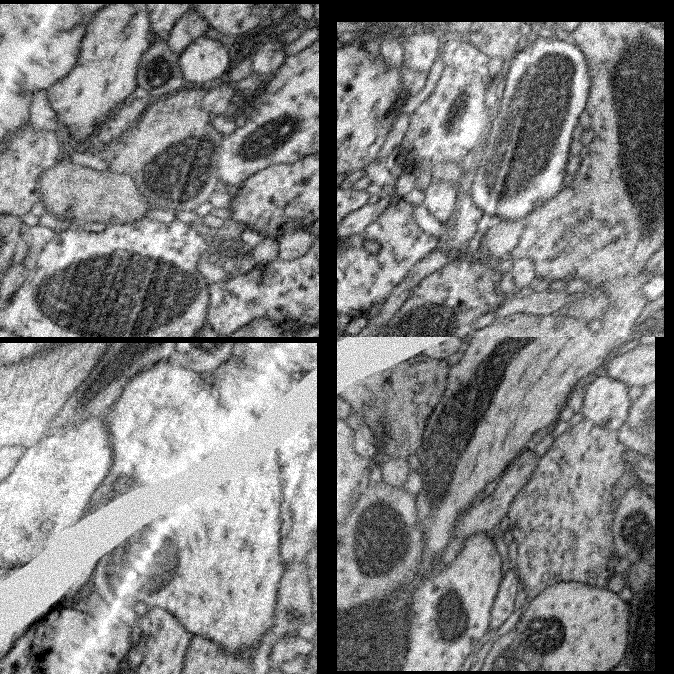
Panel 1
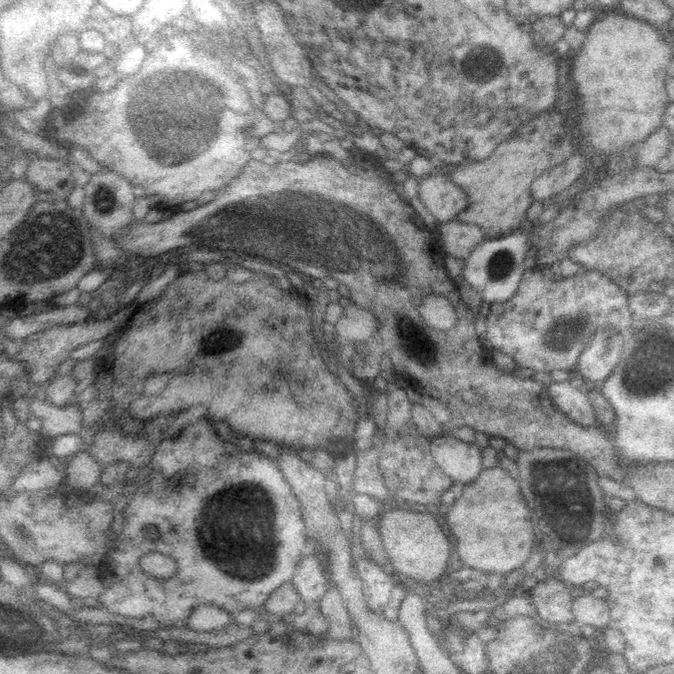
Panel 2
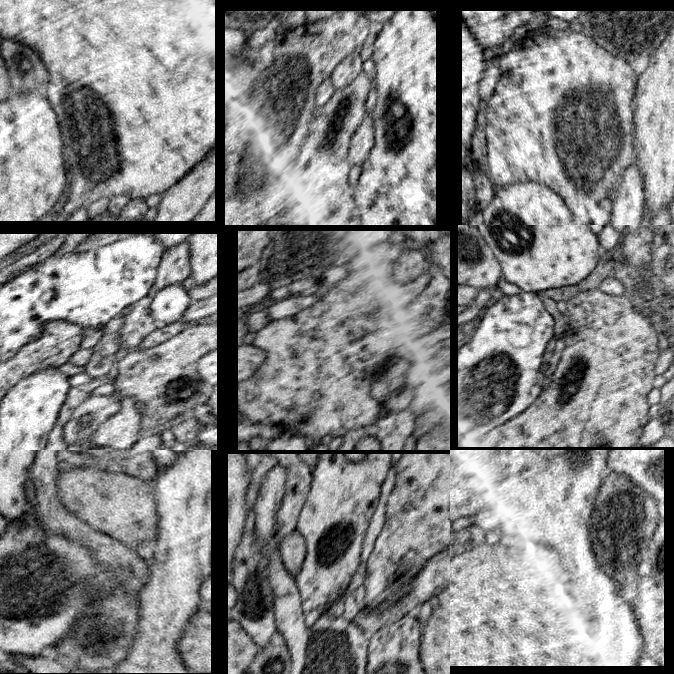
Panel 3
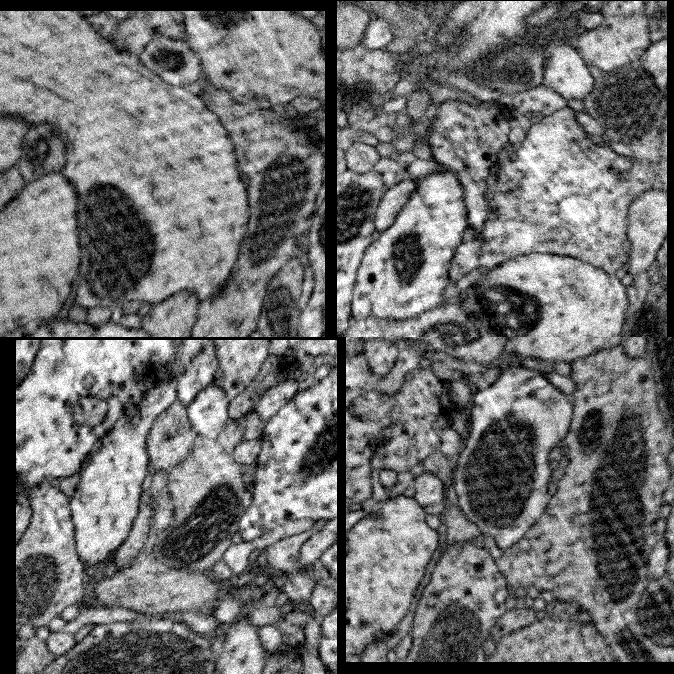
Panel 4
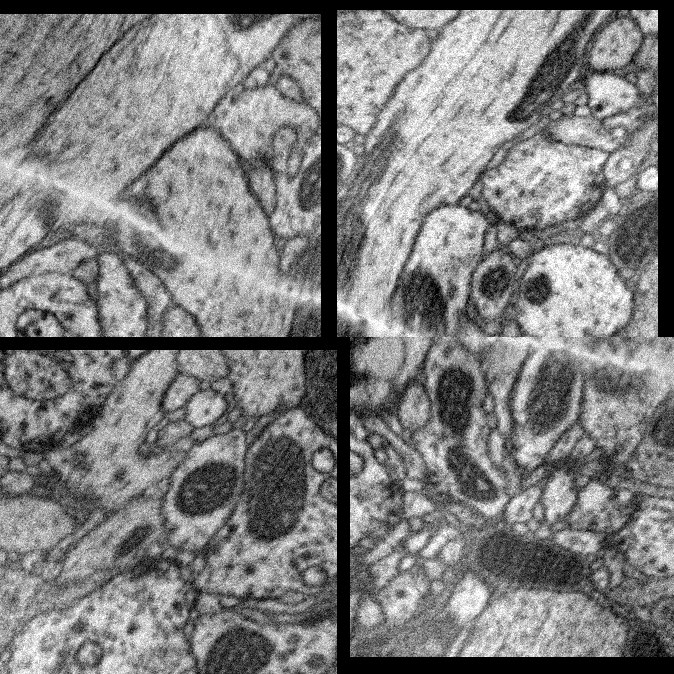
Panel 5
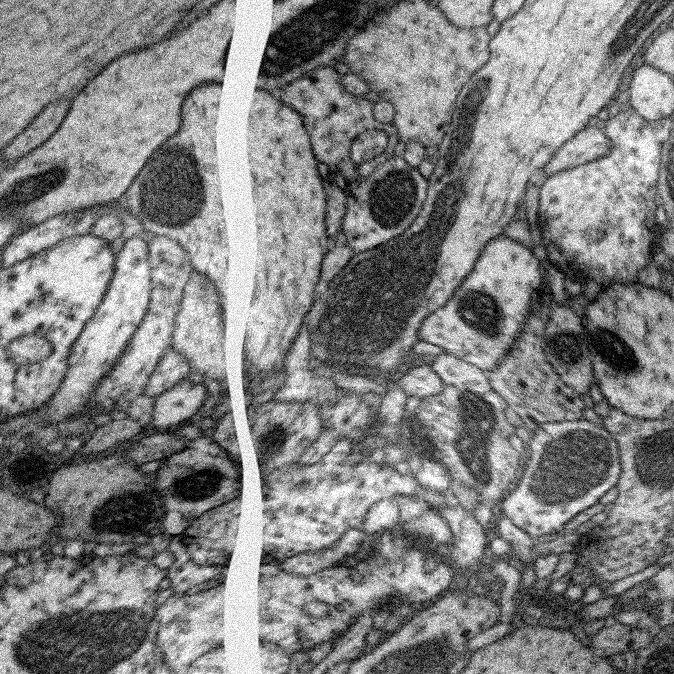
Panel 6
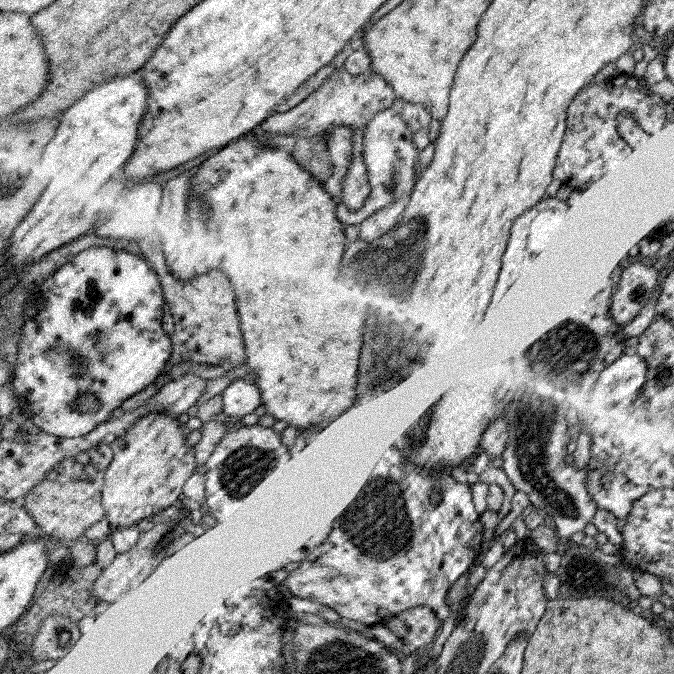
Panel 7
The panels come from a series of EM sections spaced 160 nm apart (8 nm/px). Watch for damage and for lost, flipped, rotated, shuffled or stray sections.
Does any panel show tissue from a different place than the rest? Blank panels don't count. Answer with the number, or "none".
2

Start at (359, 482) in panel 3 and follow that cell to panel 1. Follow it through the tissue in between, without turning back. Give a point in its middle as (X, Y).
(296, 294)

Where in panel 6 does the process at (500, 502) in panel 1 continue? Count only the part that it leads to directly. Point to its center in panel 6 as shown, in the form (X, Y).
(591, 144)

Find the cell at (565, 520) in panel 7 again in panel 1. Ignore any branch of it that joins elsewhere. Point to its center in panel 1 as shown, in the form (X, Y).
(452, 121)

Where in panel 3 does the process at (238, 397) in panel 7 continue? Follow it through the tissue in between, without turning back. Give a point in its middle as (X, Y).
(171, 302)

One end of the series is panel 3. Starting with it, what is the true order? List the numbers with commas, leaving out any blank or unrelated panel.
3, 4, 1, 6, 5, 7

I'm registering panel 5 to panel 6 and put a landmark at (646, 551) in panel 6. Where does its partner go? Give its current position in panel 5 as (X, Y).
(640, 494)

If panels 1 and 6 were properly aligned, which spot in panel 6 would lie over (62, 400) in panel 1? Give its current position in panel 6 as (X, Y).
(124, 49)

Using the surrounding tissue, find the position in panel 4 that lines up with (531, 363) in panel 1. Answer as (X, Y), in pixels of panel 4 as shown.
(487, 50)

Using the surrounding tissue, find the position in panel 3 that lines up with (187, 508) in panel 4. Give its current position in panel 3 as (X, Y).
(118, 414)

